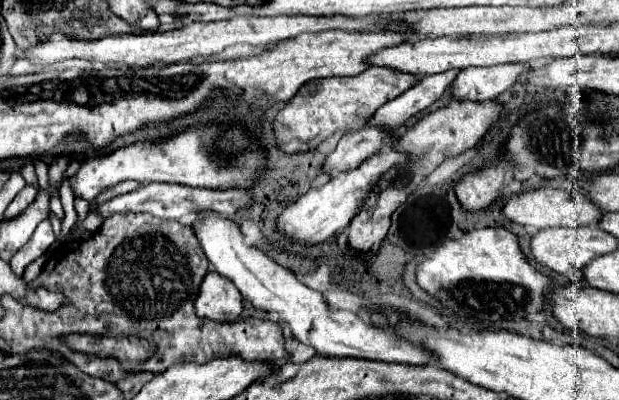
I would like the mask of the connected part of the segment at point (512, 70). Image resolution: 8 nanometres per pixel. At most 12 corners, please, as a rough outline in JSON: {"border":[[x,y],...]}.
{"border":[[528,64],[466,68],[450,86],[456,100],[486,102],[506,92]]}

